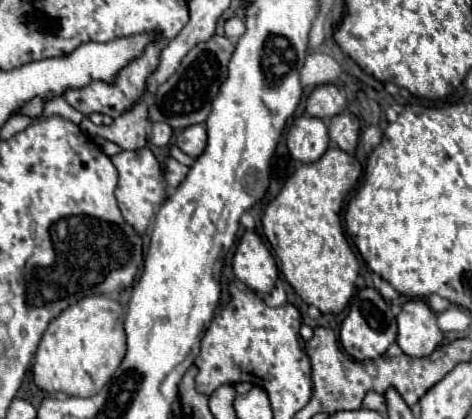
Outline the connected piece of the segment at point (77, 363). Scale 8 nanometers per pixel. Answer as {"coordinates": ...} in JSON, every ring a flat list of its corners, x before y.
{"coordinates":[[93,295,67,307,55,317,35,353,33,379,41,391,65,393,73,397,97,395,113,377,125,357,125,331,121,305,105,295]]}

